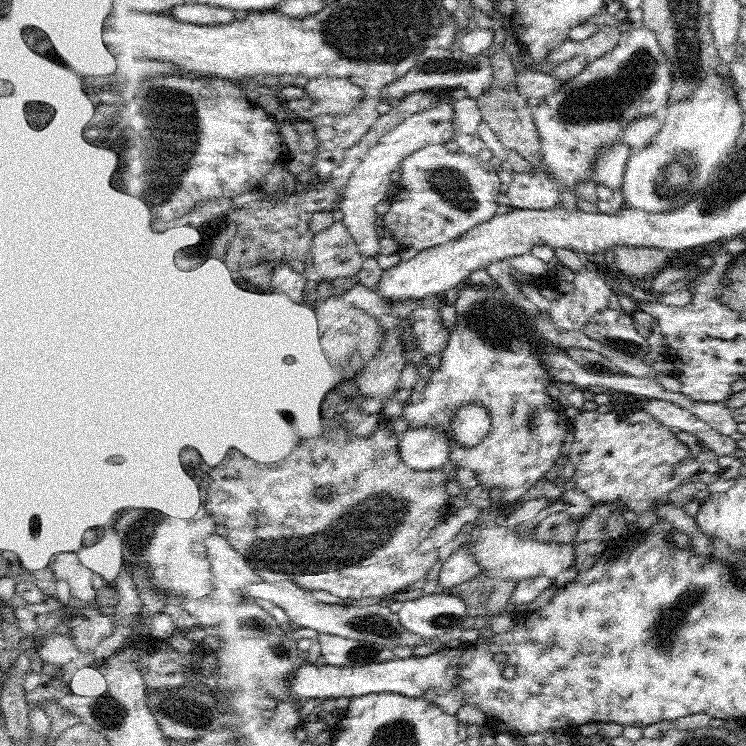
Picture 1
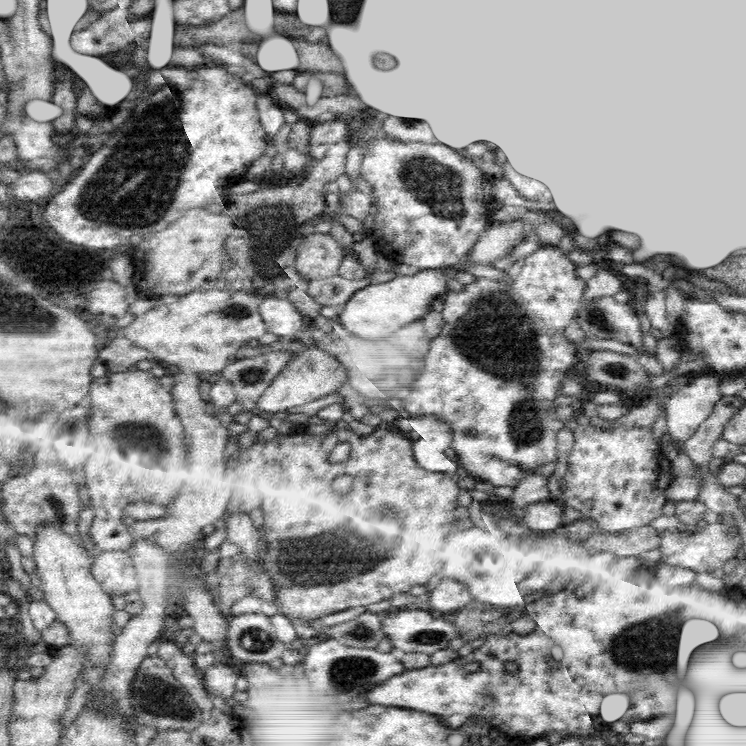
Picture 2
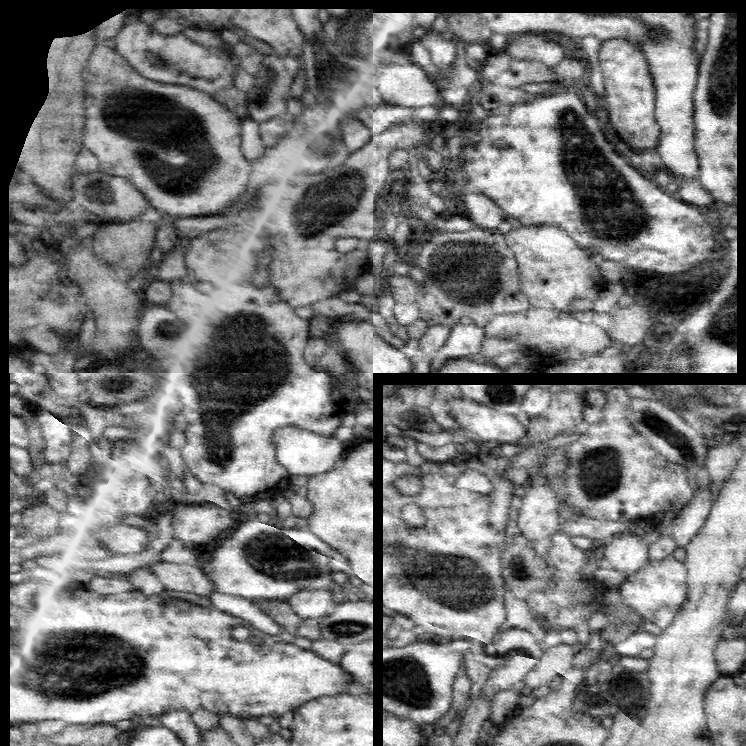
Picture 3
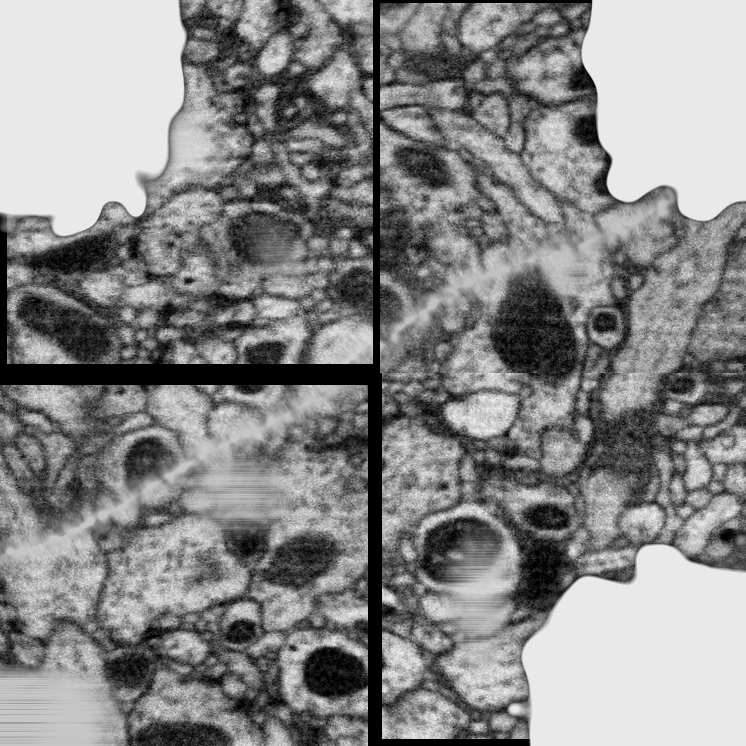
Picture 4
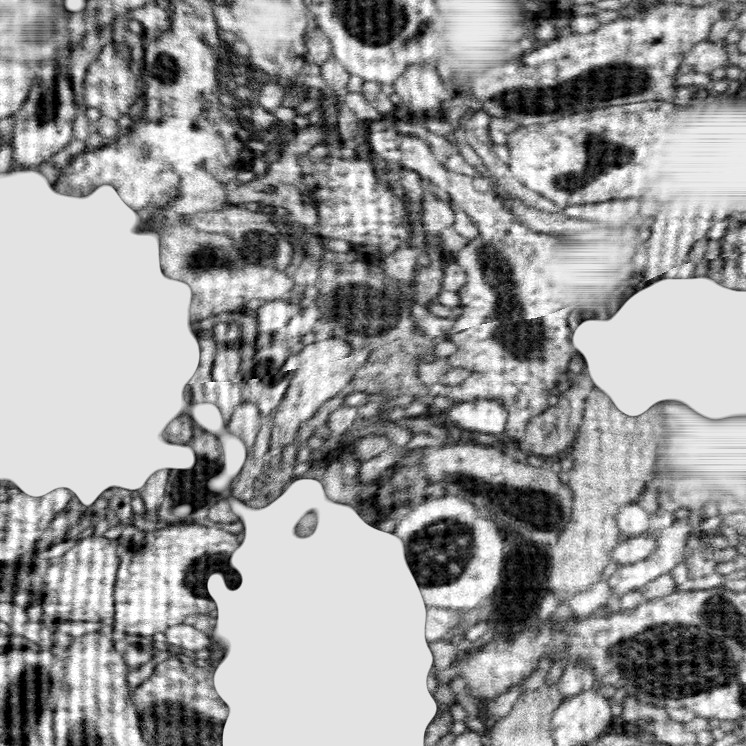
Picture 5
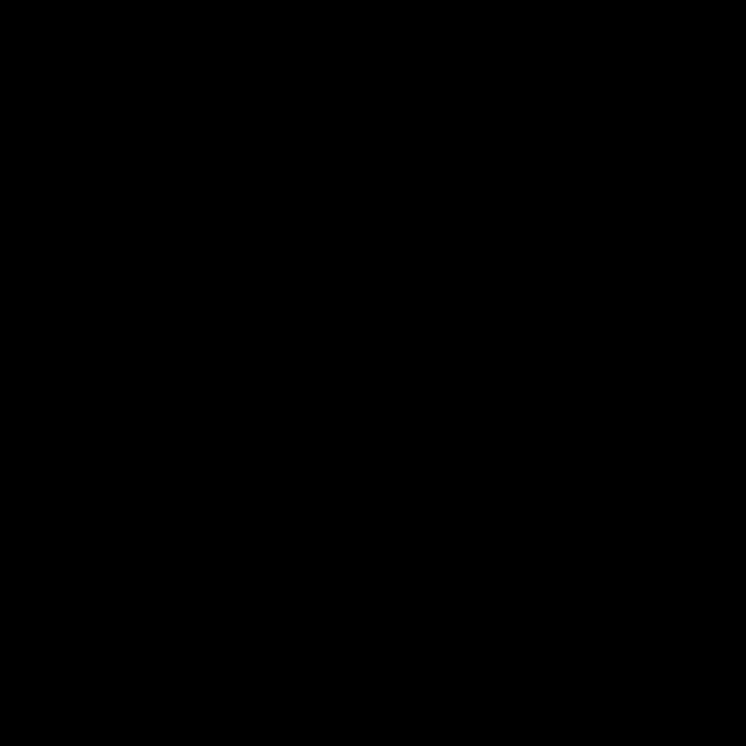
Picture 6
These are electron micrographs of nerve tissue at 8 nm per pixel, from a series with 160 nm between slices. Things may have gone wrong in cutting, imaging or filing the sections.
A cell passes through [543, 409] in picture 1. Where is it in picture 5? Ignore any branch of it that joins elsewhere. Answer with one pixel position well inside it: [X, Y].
[520, 345]

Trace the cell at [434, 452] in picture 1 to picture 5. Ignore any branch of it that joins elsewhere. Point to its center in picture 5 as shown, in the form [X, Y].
[488, 416]

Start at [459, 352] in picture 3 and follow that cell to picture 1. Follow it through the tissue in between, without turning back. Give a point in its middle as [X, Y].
[291, 287]

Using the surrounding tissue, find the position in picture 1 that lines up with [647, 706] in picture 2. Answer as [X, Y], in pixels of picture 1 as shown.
[652, 713]

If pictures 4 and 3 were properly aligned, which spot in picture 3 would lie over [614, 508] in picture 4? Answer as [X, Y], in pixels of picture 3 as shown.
[133, 519]

